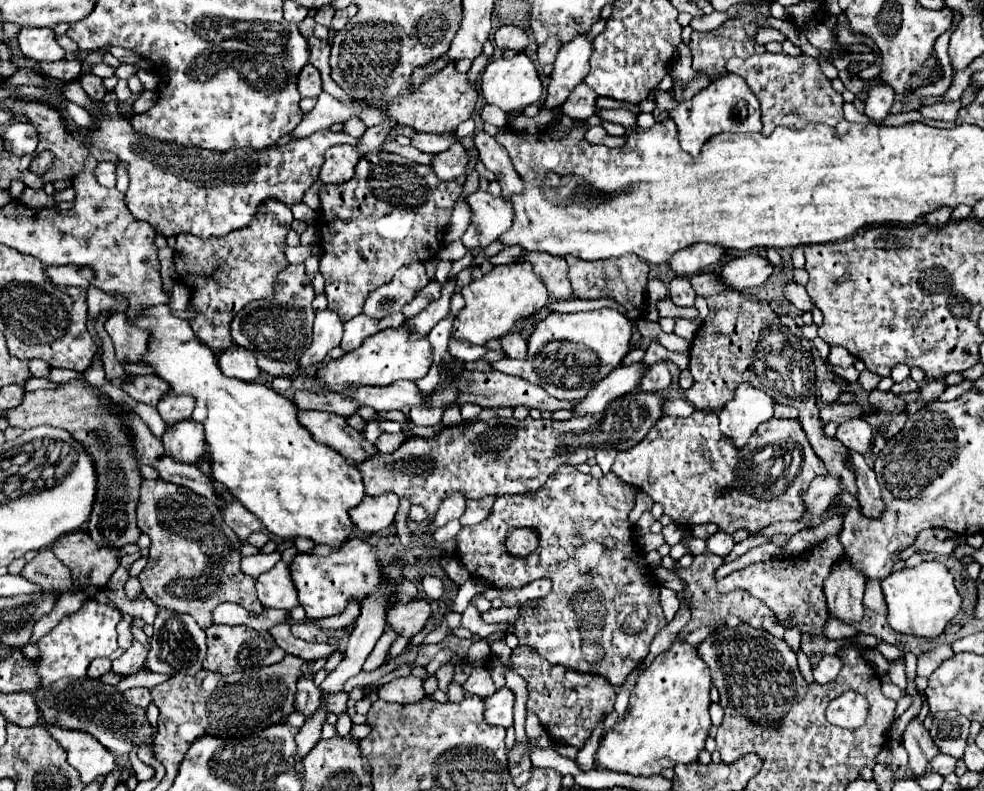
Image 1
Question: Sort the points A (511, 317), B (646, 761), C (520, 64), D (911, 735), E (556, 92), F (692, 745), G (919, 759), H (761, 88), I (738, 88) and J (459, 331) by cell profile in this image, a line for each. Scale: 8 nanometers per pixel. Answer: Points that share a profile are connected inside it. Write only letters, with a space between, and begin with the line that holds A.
A J
B F
C
D G
E
H
I

